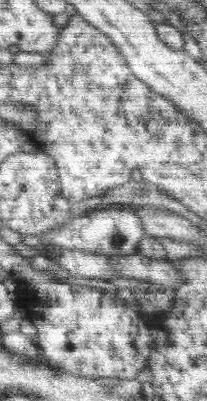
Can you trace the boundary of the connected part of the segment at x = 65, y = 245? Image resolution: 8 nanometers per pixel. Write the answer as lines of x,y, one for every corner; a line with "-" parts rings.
96,204
89,212
86,211
86,216
81,218
75,218
71,224
67,226
61,226
61,236
59,240
55,238
55,244
59,244
59,251
62,250
85,250
91,253
101,254
117,254
118,256
129,256
137,252
138,245
141,240
144,240
145,233
143,229
143,222
141,218
137,216
137,213
131,210
130,206
119,206
115,208
115,205
103,206
105,210
99,210
99,204

